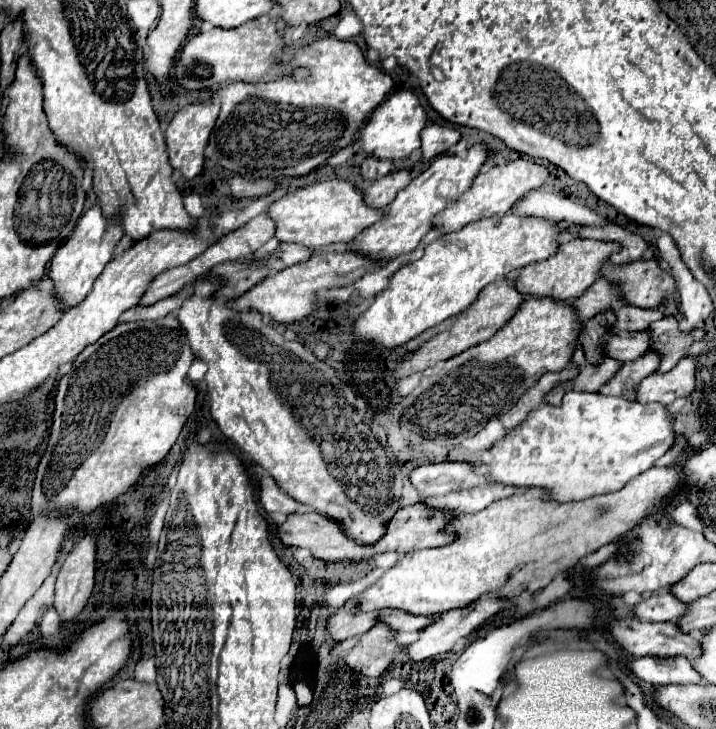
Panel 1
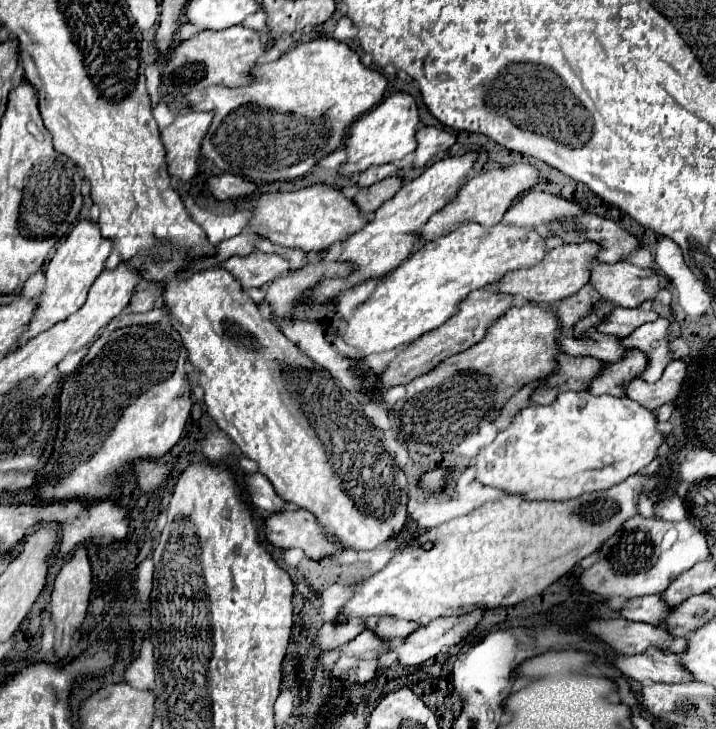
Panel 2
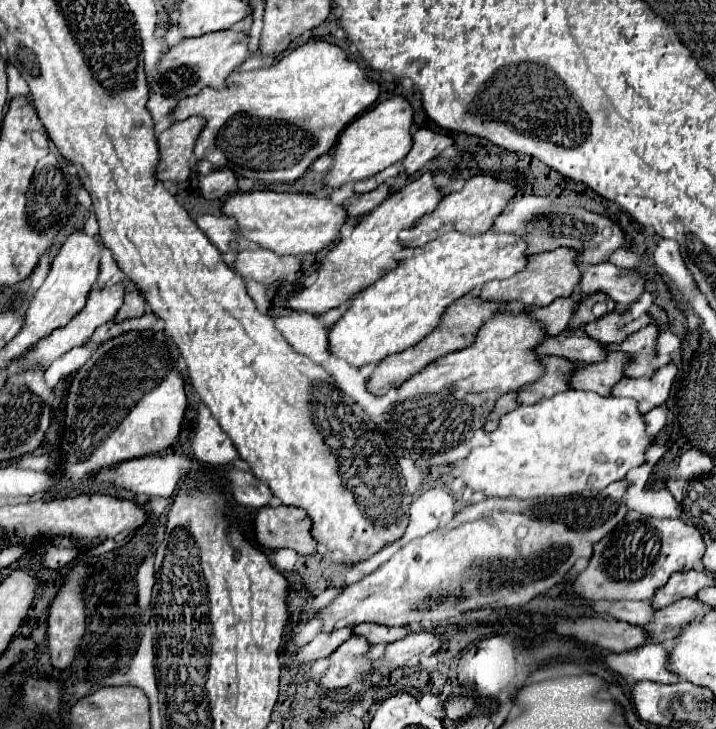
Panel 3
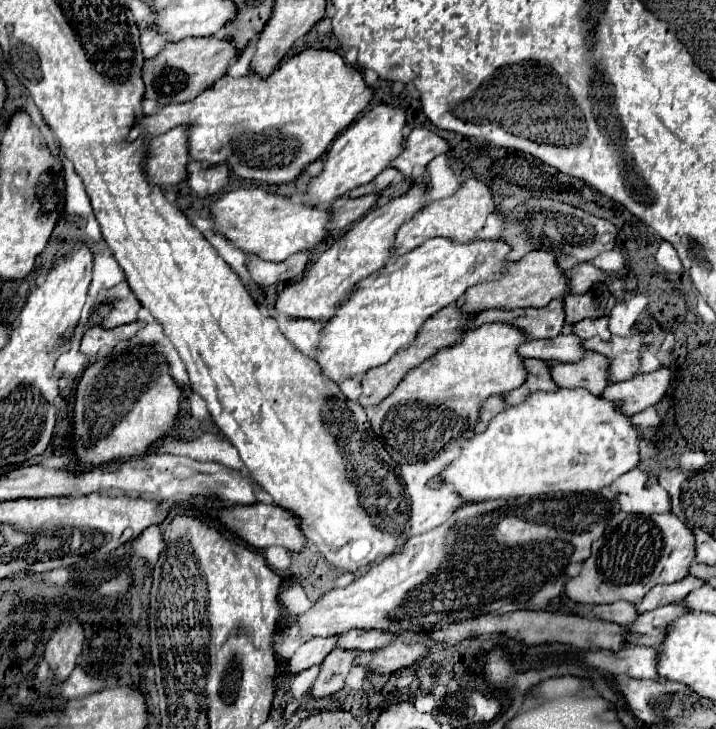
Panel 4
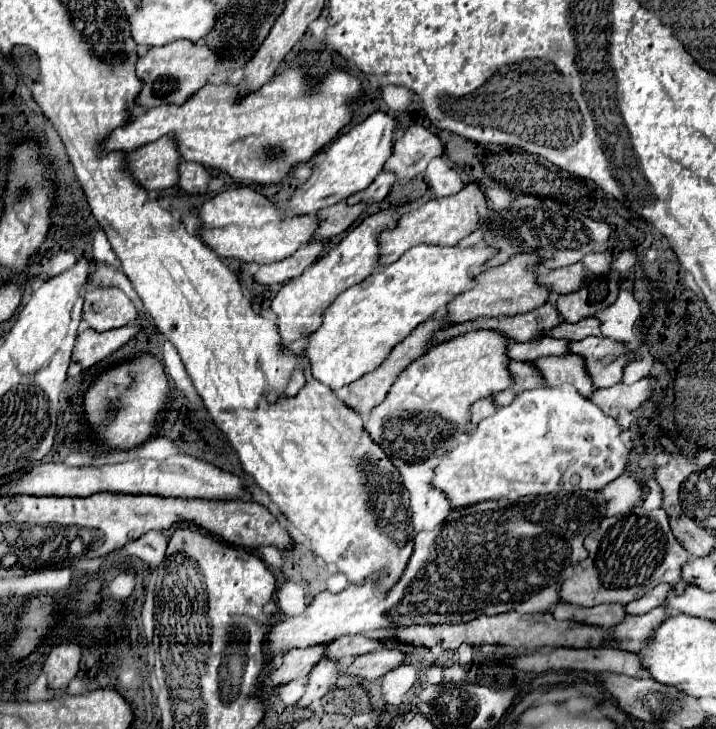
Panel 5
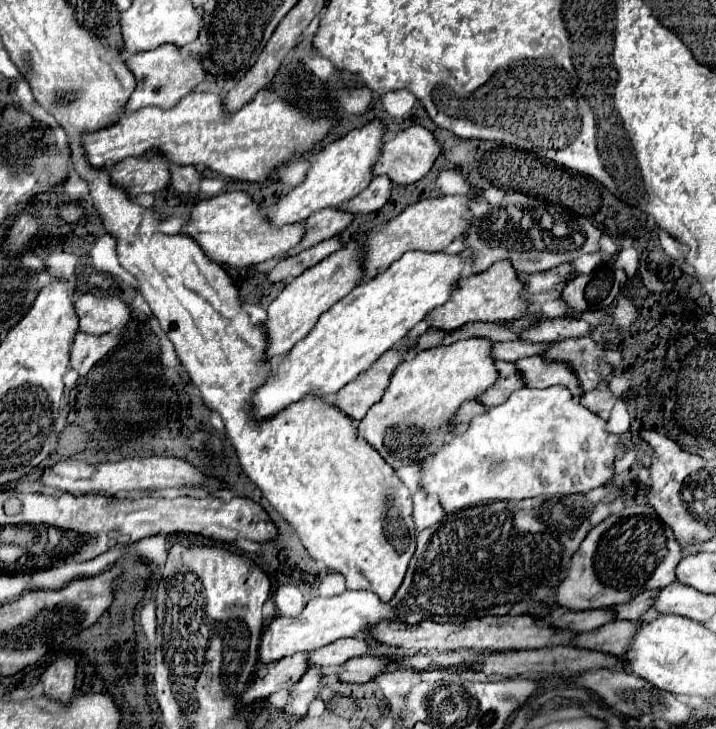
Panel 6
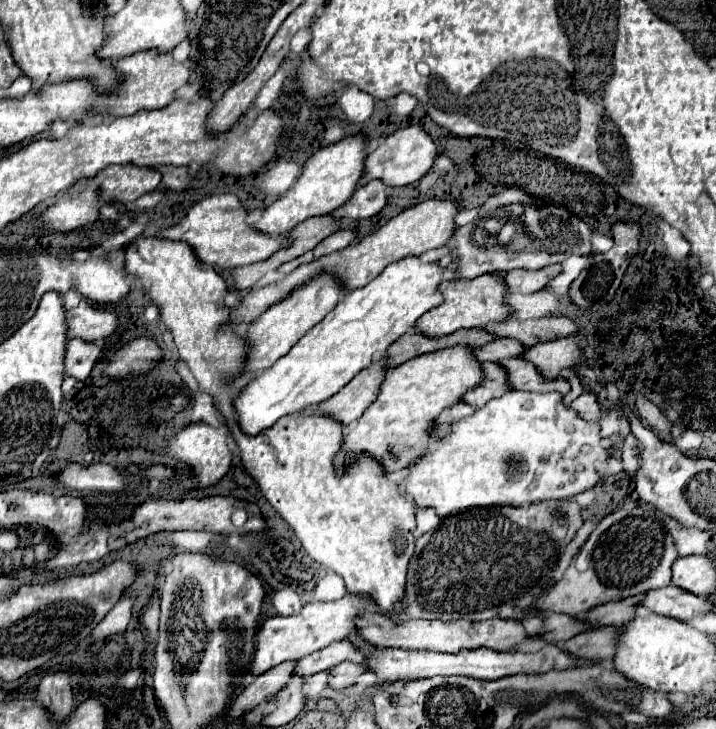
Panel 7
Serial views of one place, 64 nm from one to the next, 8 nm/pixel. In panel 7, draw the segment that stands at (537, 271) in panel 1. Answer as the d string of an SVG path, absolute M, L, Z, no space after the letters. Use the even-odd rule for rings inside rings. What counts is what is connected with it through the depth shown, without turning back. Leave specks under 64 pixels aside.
M482 274L472 280L442 282L440 294L444 296L444 302L432 308L430 312L426 312L424 316L420 316L420 320L416 320L414 328L418 334L424 334L428 338L440 338L440 336L448 336L462 328L480 328L490 322L500 322L500 320L506 320L508 314L512 314L504 306L506 288L500 282L500 278L496 278L494 274Z

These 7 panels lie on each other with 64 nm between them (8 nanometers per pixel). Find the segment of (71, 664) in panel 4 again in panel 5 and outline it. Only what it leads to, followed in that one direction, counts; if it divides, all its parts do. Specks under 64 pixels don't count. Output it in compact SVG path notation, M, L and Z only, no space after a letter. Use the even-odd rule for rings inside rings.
M76 642L54 646L44 662L50 690L64 690L74 680L80 662L80 646Z

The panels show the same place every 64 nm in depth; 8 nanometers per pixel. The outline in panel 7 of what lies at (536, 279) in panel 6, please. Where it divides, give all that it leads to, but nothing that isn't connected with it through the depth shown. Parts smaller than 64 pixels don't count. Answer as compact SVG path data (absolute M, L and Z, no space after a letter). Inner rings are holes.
M560 264L556 266L546 266L540 270L510 270L510 272L502 272L498 274L508 292L522 292L522 294L530 294L530 292L538 292L542 290L554 276L560 274Z

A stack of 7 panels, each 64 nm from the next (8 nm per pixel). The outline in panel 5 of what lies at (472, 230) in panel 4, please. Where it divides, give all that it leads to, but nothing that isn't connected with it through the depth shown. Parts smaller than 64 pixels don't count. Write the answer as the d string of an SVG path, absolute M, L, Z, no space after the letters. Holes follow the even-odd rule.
M468 184L464 190L460 190L454 196L446 198L434 198L428 200L426 204L418 208L410 208L406 214L400 216L394 228L384 230L378 236L380 244L380 256L378 256L378 266L388 266L396 262L408 248L416 244L440 244L440 246L456 246L462 238L466 238L470 232L480 228L482 218L478 216L476 208L484 206L484 192L476 184Z

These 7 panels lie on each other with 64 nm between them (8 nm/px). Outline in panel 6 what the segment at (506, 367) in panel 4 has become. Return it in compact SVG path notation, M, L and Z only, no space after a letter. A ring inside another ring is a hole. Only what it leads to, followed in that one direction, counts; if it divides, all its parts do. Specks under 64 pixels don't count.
M472 338L450 346L436 346L406 358L400 368L392 372L392 380L382 400L376 402L360 420L358 436L372 444L372 448L376 448L390 466L408 466L408 460L396 460L396 456L384 448L384 436L388 436L392 428L416 428L416 432L424 432L424 436L432 436L436 428L450 428L458 406L466 400L474 400L498 380L498 372L494 368L496 360L490 356L490 350L490 340Z

